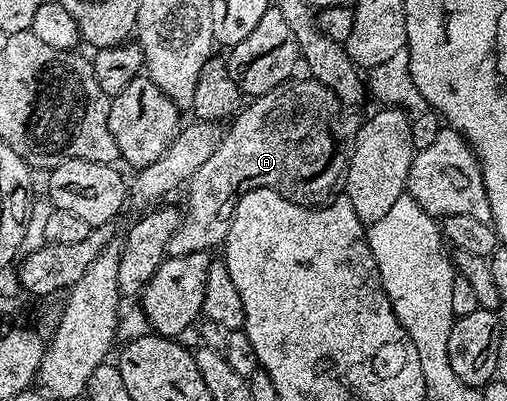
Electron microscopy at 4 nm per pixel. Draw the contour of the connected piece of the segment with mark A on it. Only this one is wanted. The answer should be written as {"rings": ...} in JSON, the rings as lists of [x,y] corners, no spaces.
{"rings":[[[293,77],[287,83],[270,89],[270,93],[255,96],[252,103],[243,108],[227,124],[220,136],[220,143],[210,153],[210,157],[198,168],[186,184],[188,191],[188,208],[183,208],[178,229],[174,229],[174,237],[170,237],[168,255],[182,257],[186,253],[199,251],[215,252],[223,244],[228,235],[230,221],[240,197],[248,191],[259,187],[270,187],[287,199],[307,200],[307,195],[316,195],[319,191],[328,191],[341,182],[348,169],[350,154],[350,127],[344,124],[345,112],[342,110],[340,98],[326,85],[311,77]]]}

